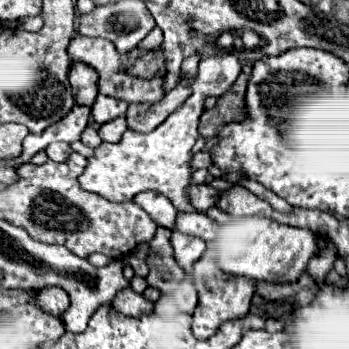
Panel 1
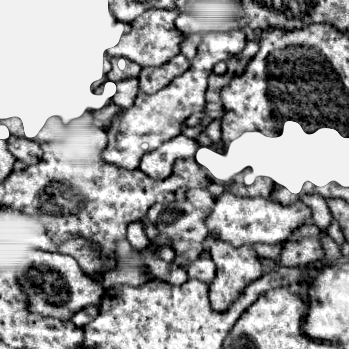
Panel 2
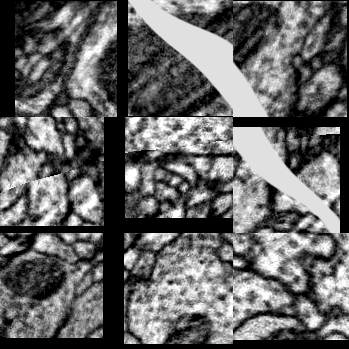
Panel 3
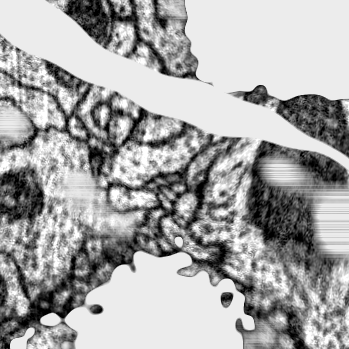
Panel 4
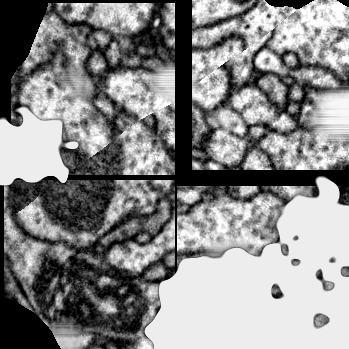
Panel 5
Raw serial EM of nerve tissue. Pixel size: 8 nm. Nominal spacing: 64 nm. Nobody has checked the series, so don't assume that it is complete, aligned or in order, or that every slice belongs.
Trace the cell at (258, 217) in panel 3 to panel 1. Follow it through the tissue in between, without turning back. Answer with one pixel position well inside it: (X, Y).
(257, 246)

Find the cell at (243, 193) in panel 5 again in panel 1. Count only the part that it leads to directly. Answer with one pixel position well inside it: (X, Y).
(159, 207)

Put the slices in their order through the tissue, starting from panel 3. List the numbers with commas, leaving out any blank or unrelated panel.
3, 4, 2, 5, 1

